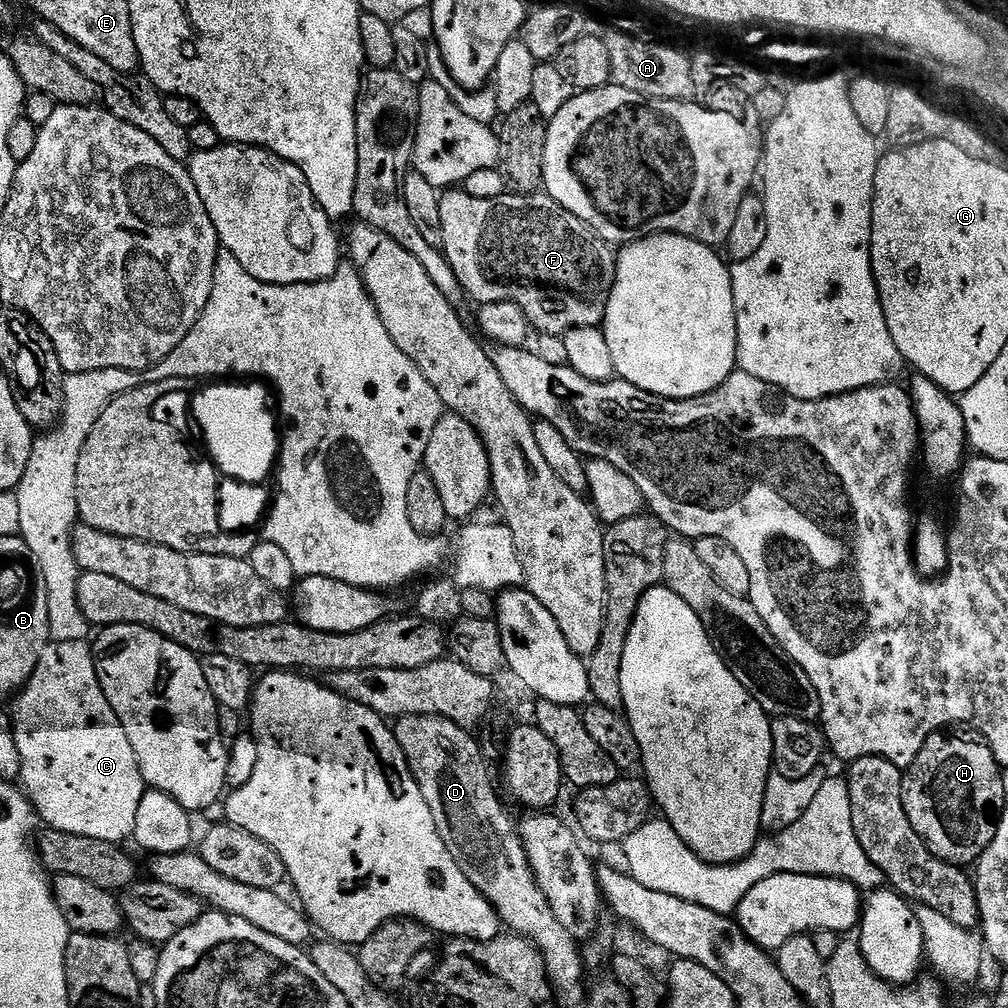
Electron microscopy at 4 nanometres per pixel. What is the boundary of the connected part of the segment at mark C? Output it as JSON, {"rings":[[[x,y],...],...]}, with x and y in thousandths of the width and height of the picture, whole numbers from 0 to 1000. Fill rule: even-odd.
{"rings":[[[82,635],[73,637],[48,637],[40,644],[40,652],[36,658],[32,672],[28,678],[20,684],[15,691],[16,703],[11,703],[12,728],[18,742],[20,753],[19,777],[24,777],[36,806],[45,814],[47,820],[54,823],[62,823],[65,827],[81,827],[81,831],[97,831],[101,835],[122,838],[123,832],[128,832],[133,823],[133,815],[137,815],[137,796],[141,796],[145,785],[145,779],[141,768],[137,764],[137,756],[133,752],[133,740],[129,740],[129,732],[125,732],[125,724],[121,724],[121,716],[117,716],[117,708],[109,700],[105,688],[95,672],[95,652],[91,649],[91,639]]]}

